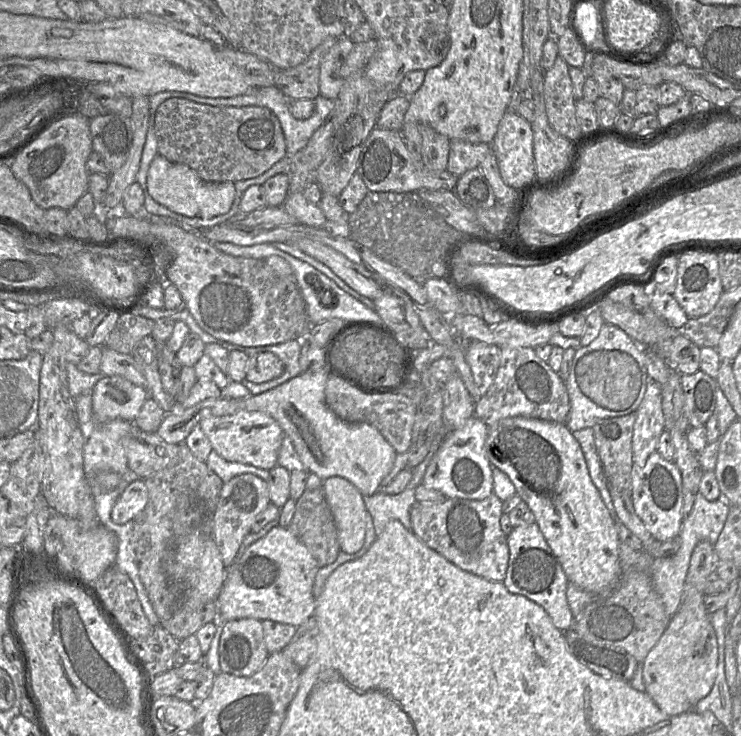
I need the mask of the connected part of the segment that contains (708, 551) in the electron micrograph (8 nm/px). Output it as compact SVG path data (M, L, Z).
M704 540L697 544L690 558L680 606L677 612L670 617L669 624L661 638L642 663L645 692L662 712L670 716L677 716L694 709L697 702L708 696L716 680L718 642L710 622L710 616L705 609L703 598L705 581L710 573L716 571L718 561L719 558L712 543Z

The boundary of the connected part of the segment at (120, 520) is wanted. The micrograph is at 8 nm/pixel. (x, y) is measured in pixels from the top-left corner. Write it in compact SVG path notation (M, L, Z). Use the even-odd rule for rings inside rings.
M143 479L129 484L112 508L111 519L116 524L125 524L139 516L147 506L148 489Z

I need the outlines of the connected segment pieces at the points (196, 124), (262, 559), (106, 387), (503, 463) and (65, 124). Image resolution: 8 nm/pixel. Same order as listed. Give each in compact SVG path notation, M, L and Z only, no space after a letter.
M170 98L158 107L154 128L158 154L173 163L187 165L206 182L255 178L287 156L280 122L265 107L217 107Z
M278 525L246 548L239 559L226 570L225 581L216 601L219 619L223 622L243 618L272 620L297 628L314 615L314 581L318 570L316 560L305 545L287 527Z
M118 376L103 377L93 387L92 406L100 424L122 419L134 422L148 399L145 389Z
M523 416L504 418L488 426L484 445L487 459L493 467L509 477L516 494L534 514L535 521L561 564L568 582L597 597L609 592L620 573L617 519L610 513L593 484L582 448L572 432L563 423Z
M78 112L44 129L6 163L10 162L12 173L29 189L39 207L69 210L88 191L87 161L92 153L90 120Z

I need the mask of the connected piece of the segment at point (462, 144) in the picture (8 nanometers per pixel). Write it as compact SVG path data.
M452 139L449 145L447 171L459 177L468 170L477 168L490 152L491 144Z

